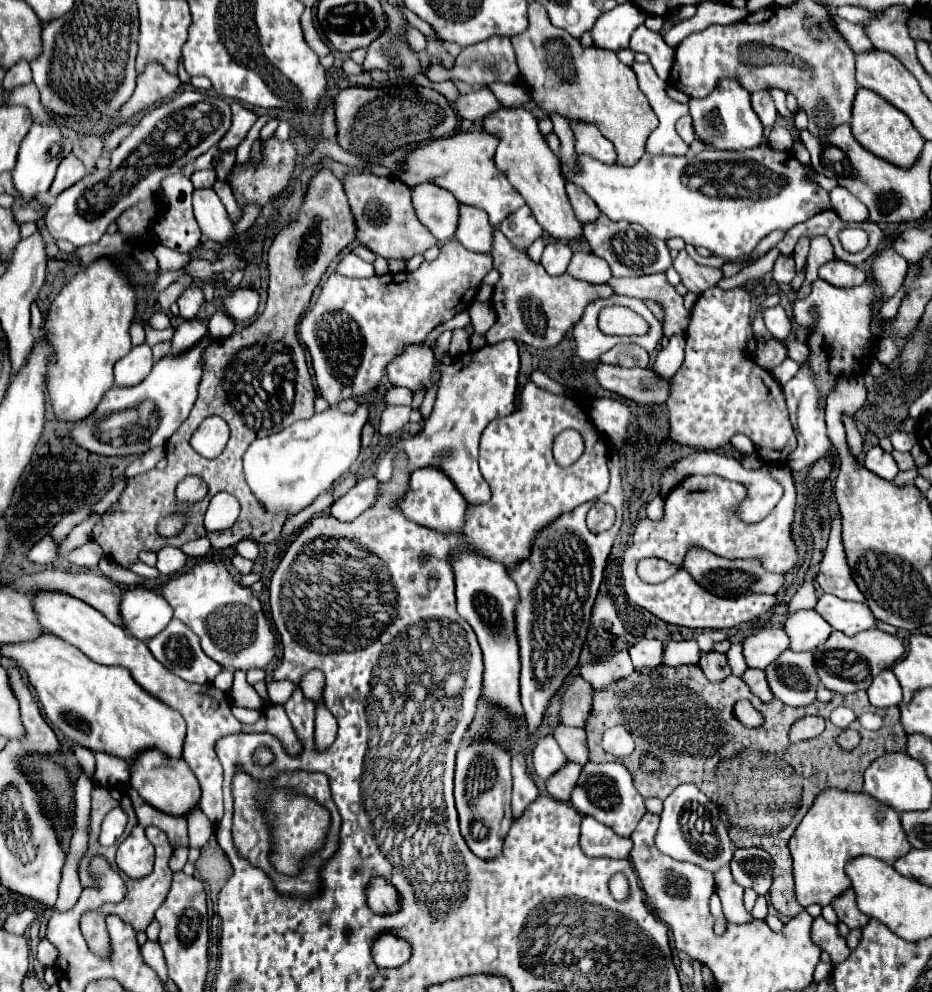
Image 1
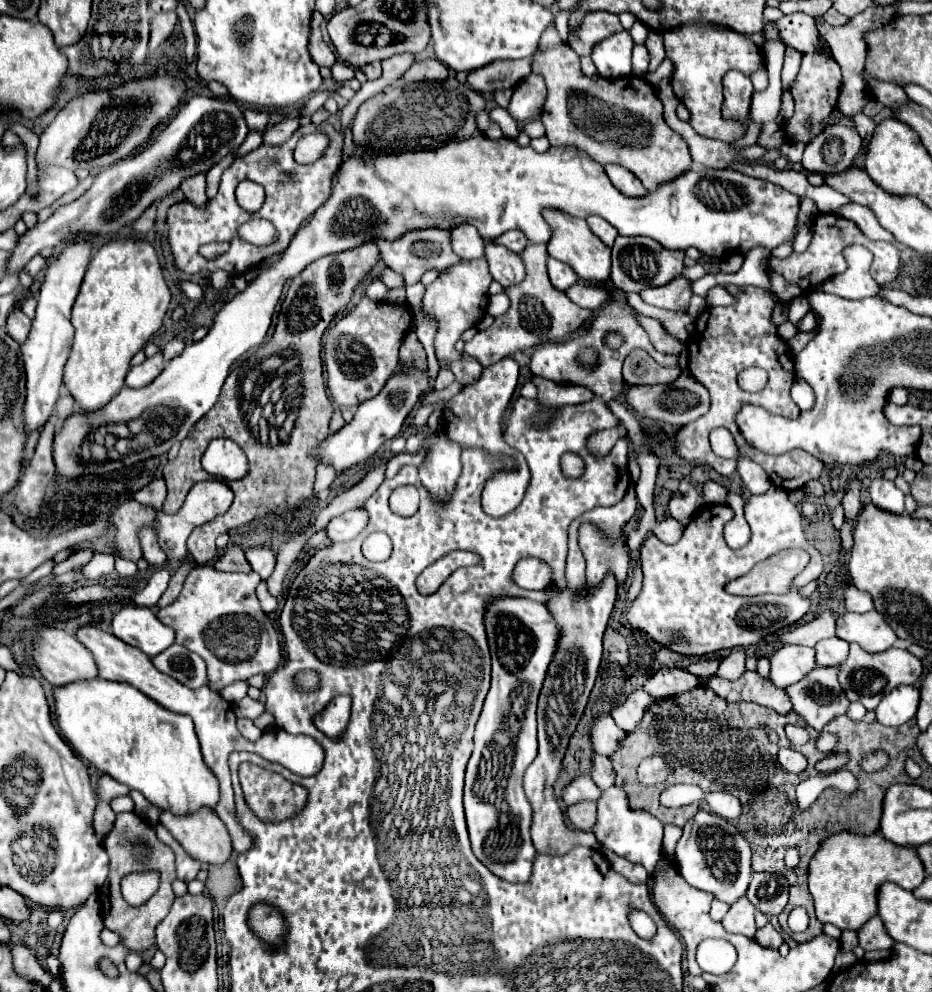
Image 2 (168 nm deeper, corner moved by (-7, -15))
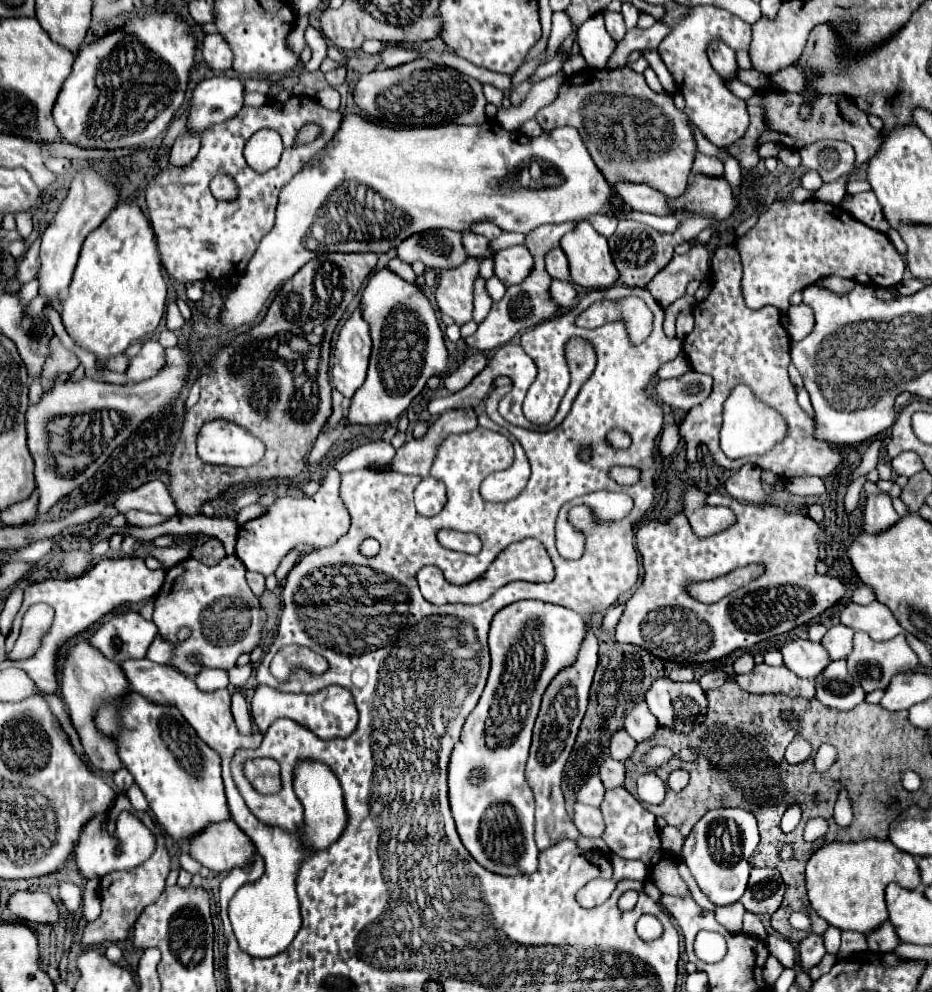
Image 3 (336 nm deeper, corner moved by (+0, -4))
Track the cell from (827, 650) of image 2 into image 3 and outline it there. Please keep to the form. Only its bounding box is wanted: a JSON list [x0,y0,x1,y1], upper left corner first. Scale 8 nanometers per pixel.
[821,623,855,659]

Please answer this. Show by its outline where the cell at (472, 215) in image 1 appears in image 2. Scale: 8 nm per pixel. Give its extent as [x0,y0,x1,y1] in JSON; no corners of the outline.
[484,242,524,288]

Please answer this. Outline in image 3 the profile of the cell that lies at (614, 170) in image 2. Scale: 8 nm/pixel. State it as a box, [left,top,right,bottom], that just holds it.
[615,183,675,217]

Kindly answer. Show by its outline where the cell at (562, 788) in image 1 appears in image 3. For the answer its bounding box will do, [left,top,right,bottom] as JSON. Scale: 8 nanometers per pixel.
[575,805,605,837]

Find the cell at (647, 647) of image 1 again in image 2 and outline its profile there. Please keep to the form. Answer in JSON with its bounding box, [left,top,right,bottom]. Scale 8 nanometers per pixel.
[644,668,698,698]

